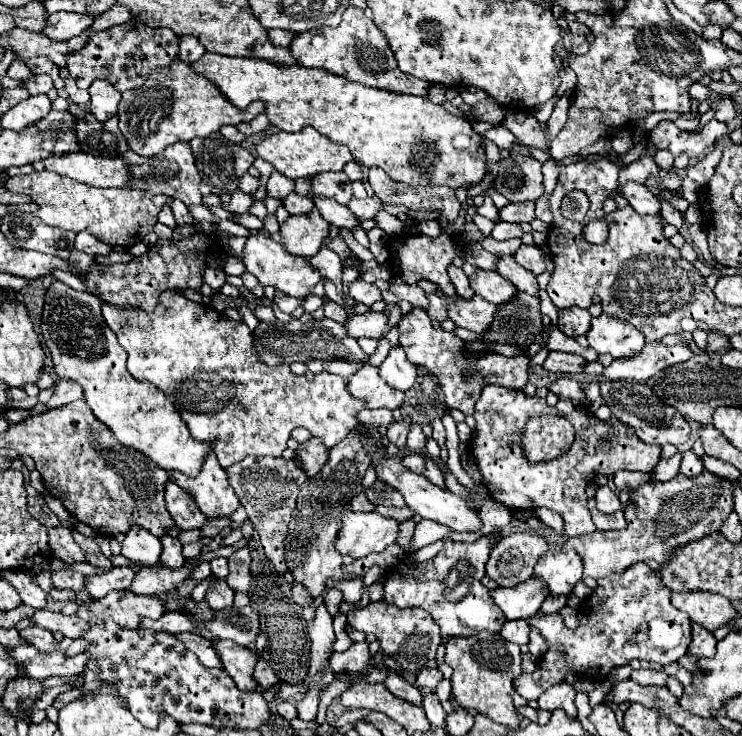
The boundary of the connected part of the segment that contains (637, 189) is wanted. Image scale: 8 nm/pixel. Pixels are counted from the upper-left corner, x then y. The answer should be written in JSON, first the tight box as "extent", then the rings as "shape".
{"extent":[617,182,659,214],"shape":[[[627,182],[617,188],[617,192],[635,208],[639,214],[657,214],[659,212],[659,200],[647,190],[645,184]]]}

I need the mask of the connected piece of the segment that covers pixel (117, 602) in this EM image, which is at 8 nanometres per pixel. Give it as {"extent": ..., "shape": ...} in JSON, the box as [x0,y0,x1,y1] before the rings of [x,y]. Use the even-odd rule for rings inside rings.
{"extent":[77,590,163,628],"shape":[[[125,590],[107,594],[107,598],[97,600],[91,608],[81,606],[77,616],[85,622],[91,618],[115,620],[121,628],[137,628],[139,616],[149,616],[157,620],[163,614],[163,604],[153,596],[135,596]]]}

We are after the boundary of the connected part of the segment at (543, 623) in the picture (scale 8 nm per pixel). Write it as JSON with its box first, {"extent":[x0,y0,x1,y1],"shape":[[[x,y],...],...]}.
{"extent":[515,564,691,700],"shape":[[[637,564],[633,568],[629,568],[625,574],[617,576],[609,576],[609,578],[601,578],[597,580],[597,588],[593,590],[593,594],[581,604],[579,608],[579,626],[575,630],[569,630],[565,626],[561,614],[537,614],[529,620],[529,626],[537,628],[541,632],[541,636],[549,642],[549,650],[545,652],[545,656],[539,660],[539,668],[531,674],[519,674],[515,678],[515,690],[525,698],[525,700],[537,700],[547,688],[563,682],[567,672],[577,672],[583,674],[587,678],[607,678],[609,672],[615,666],[625,666],[629,664],[633,658],[639,660],[651,660],[657,664],[673,664],[677,662],[681,656],[687,654],[689,644],[691,644],[691,622],[689,616],[677,608],[671,606],[669,602],[669,588],[663,584],[661,574],[651,570],[647,564]]]}

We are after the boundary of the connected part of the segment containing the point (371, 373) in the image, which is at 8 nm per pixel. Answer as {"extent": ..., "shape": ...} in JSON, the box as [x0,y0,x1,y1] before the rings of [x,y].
{"extent":[347,364,405,410],"shape":[[[363,364],[363,368],[353,374],[353,378],[347,382],[349,392],[355,398],[361,398],[367,402],[369,408],[389,408],[397,410],[401,408],[405,400],[405,392],[391,388],[379,374],[379,370],[371,364]]]}

